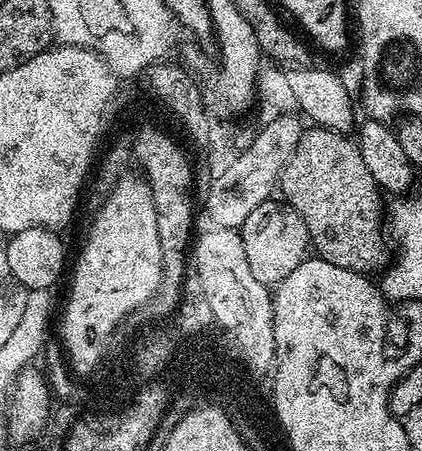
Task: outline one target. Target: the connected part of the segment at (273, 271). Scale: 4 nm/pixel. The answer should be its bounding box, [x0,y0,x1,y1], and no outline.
[239,199,310,287]

